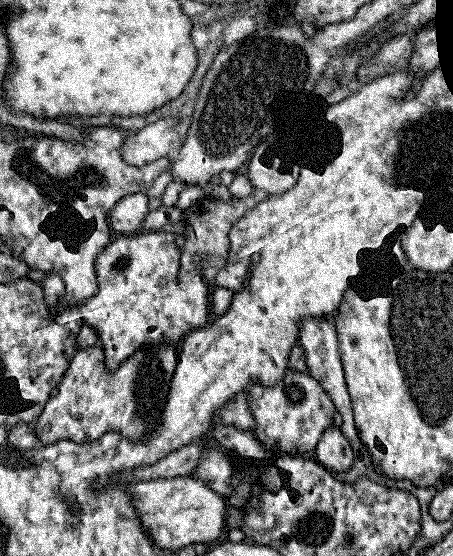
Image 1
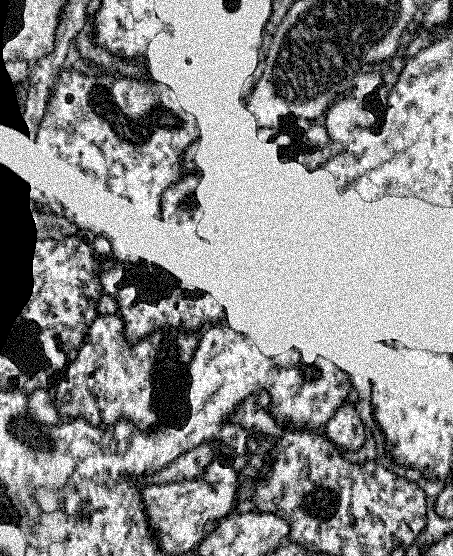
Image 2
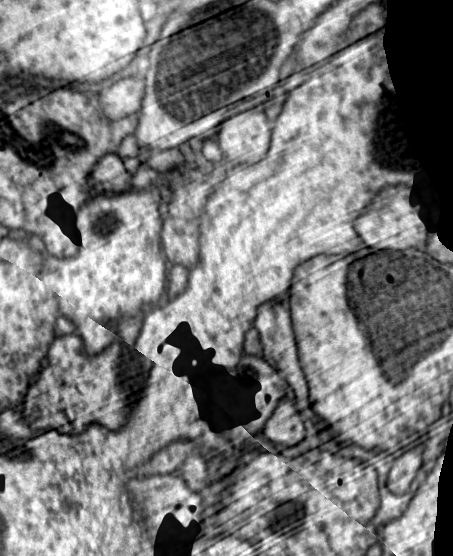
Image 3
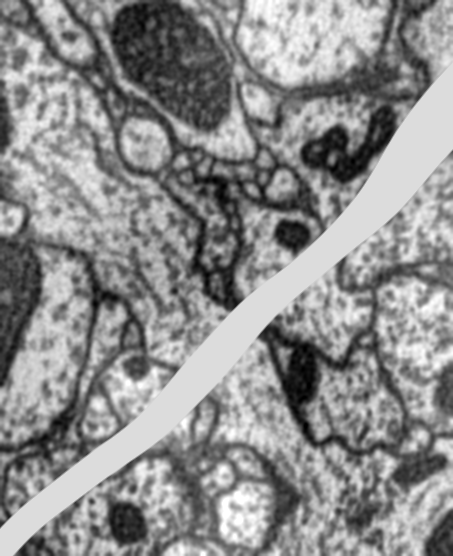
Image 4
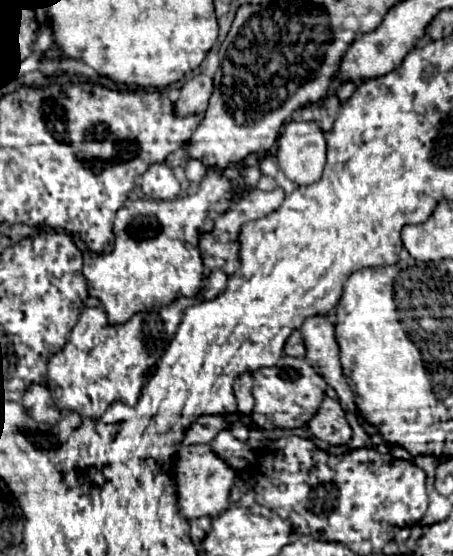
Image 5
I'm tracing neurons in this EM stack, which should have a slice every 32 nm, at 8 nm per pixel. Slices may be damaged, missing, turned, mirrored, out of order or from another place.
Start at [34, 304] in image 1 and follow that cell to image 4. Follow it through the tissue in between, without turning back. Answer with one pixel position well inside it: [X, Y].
[445, 355]

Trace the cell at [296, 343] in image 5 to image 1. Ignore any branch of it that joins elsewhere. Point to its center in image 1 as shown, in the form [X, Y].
[297, 361]

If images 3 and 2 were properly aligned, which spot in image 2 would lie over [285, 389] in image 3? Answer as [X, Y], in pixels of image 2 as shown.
[349, 388]

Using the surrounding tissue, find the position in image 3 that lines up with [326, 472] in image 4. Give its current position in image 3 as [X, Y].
[102, 458]

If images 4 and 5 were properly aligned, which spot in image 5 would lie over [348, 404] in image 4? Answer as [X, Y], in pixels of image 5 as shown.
[104, 366]

